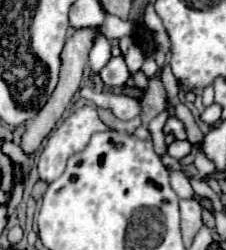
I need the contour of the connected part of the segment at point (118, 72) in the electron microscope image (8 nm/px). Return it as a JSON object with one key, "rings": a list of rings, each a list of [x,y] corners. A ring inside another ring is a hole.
{"rings":[[[113,57],[109,61],[109,65],[105,65],[105,69],[101,71],[101,79],[107,83],[107,85],[113,85],[115,89],[127,85],[127,81],[131,79],[131,73],[125,65],[125,59],[123,57]]]}

